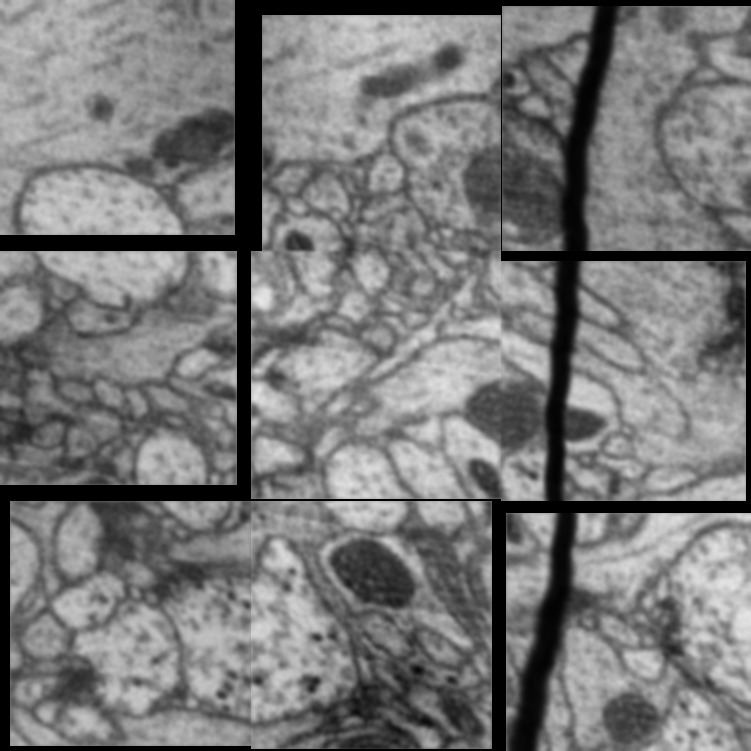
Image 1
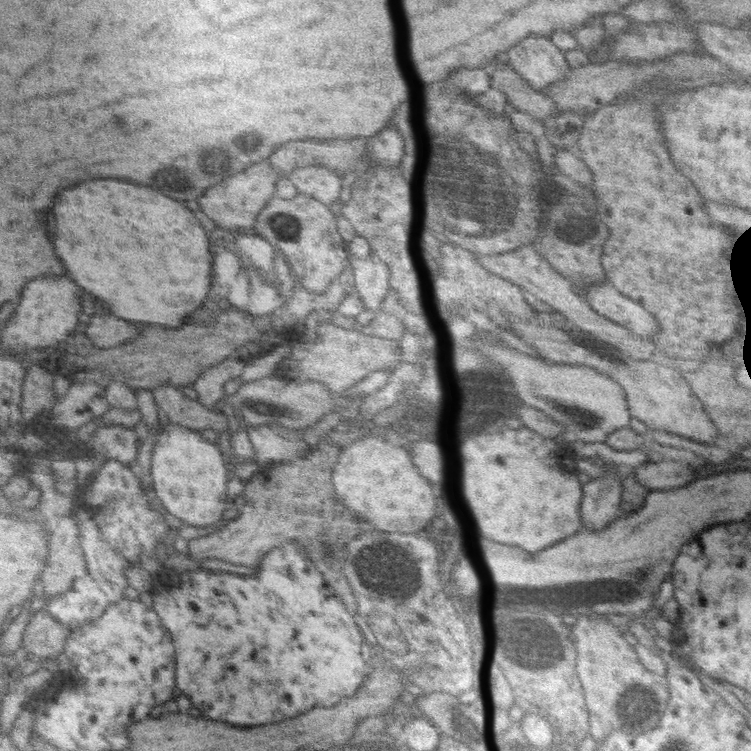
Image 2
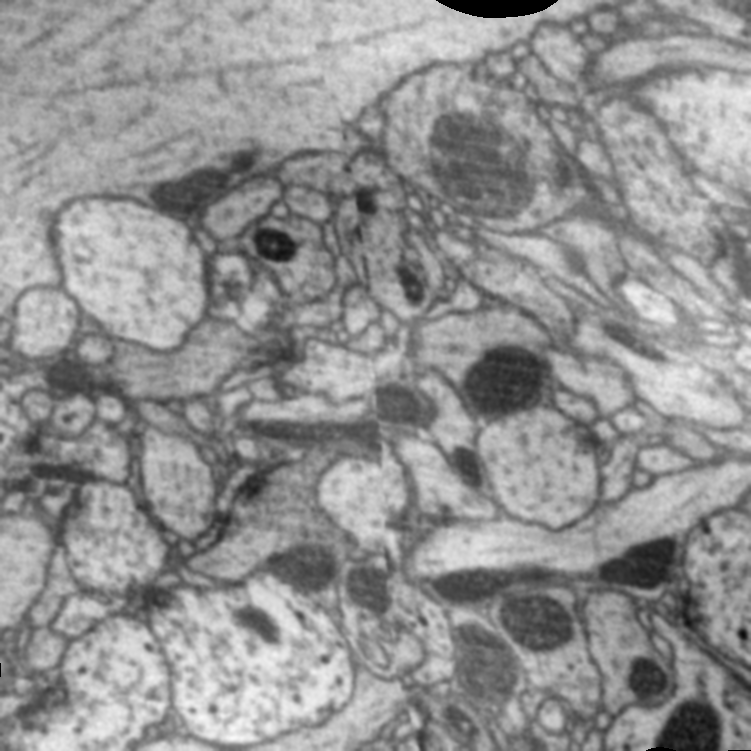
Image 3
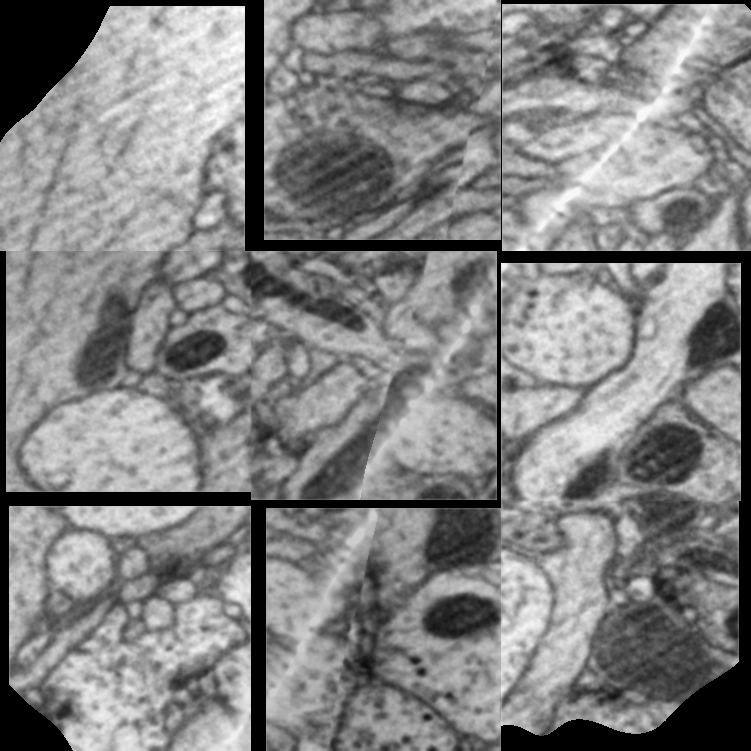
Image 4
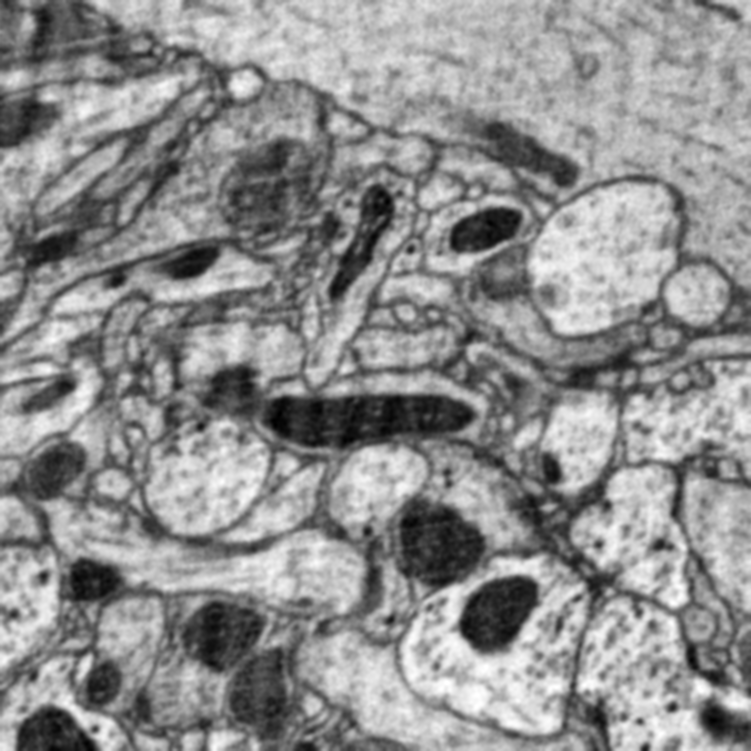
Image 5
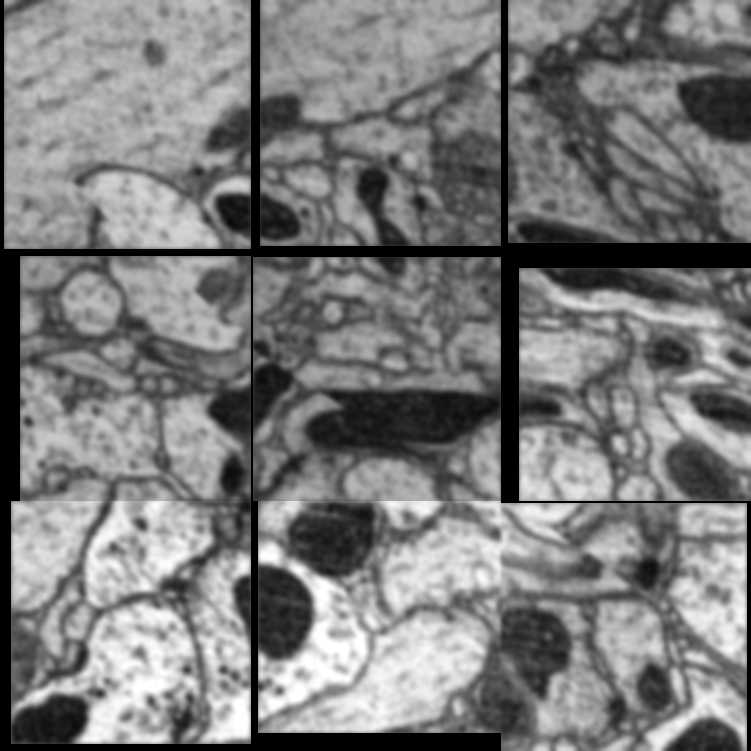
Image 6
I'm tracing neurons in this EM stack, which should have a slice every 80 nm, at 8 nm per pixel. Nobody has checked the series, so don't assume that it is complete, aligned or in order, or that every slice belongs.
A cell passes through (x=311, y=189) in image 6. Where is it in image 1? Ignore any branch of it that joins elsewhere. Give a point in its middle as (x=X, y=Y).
(x=326, y=194)

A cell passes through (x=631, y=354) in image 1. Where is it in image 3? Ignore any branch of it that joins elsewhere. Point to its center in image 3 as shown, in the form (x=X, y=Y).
(x=539, y=250)

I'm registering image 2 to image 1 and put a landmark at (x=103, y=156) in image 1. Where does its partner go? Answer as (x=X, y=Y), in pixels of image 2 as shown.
(x=122, y=170)

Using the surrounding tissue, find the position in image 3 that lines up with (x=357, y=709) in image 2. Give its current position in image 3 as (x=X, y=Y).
(x=344, y=727)

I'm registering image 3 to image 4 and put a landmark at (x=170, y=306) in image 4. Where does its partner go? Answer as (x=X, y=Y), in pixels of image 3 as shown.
(x=281, y=196)

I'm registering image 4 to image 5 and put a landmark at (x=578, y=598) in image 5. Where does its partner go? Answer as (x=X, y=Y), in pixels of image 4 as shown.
(x=394, y=661)

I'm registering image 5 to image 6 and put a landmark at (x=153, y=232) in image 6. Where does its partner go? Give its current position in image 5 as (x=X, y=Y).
(x=588, y=243)

